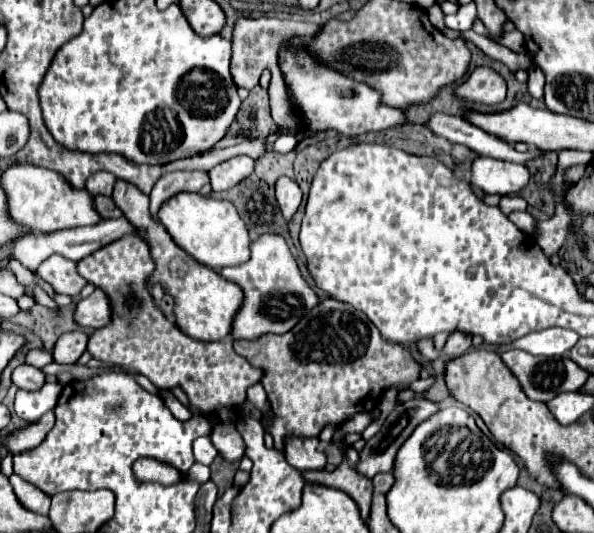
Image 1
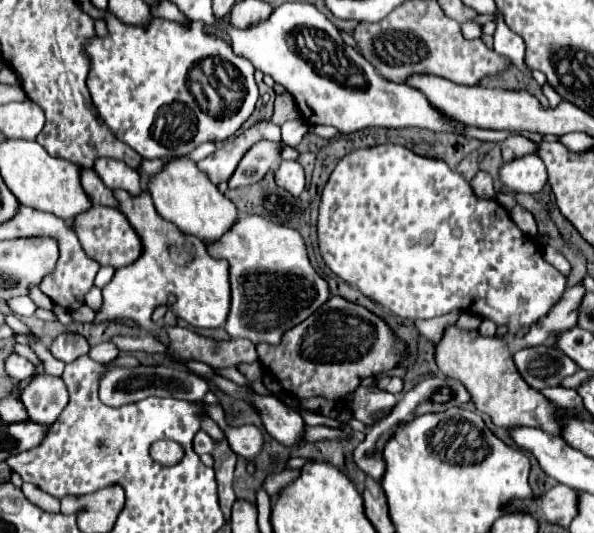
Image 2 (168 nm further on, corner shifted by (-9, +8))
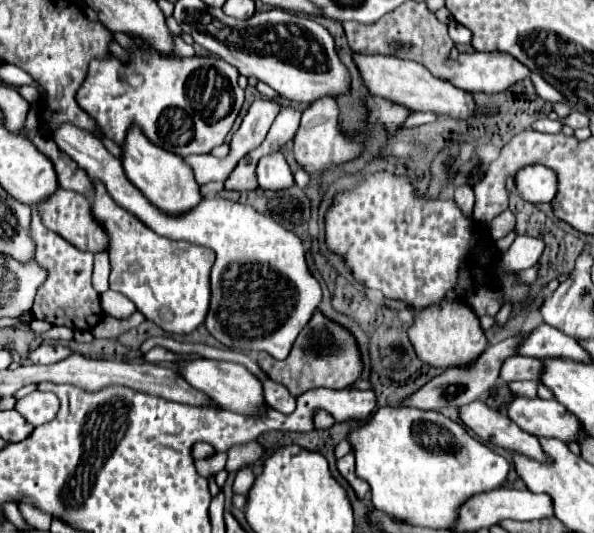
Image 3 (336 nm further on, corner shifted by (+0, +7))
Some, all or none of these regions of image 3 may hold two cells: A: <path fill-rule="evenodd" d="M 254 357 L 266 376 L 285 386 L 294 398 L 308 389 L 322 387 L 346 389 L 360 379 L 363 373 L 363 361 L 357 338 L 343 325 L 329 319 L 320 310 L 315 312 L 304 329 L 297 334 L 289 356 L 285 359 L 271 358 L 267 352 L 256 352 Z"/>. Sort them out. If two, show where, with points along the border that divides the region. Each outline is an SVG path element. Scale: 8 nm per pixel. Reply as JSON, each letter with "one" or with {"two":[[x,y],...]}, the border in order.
{"A":"one"}

